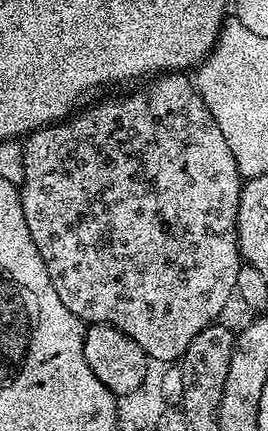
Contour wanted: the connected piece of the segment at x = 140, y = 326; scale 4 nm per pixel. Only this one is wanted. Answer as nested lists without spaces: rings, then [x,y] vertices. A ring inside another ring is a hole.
[[[161,73],[137,87],[140,87],[137,91],[121,99],[93,102],[51,127],[39,127],[37,131],[30,132],[23,140],[24,176],[18,186],[26,229],[30,229],[30,237],[34,237],[38,253],[42,253],[46,273],[50,273],[50,285],[54,285],[66,309],[70,309],[70,313],[74,313],[74,317],[85,324],[105,323],[121,330],[145,350],[149,360],[156,362],[157,359],[161,365],[172,365],[184,356],[190,341],[194,341],[202,329],[211,327],[221,318],[228,298],[233,298],[236,291],[242,263],[238,243],[241,177],[238,165],[234,165],[234,153],[230,153],[230,145],[226,145],[226,137],[222,137],[214,117],[210,117],[210,109],[206,109],[206,101],[202,101],[196,92],[195,82],[187,74]]]

